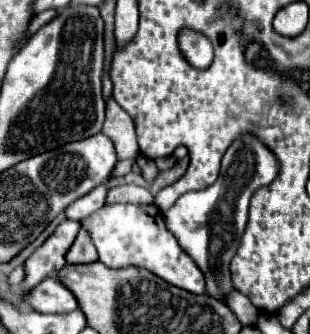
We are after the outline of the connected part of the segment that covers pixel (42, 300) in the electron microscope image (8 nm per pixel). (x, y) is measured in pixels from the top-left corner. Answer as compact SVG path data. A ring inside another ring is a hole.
M47 278L37 284L31 296L23 296L23 302L41 314L67 314L79 308L73 294L67 292L67 288L57 278Z

